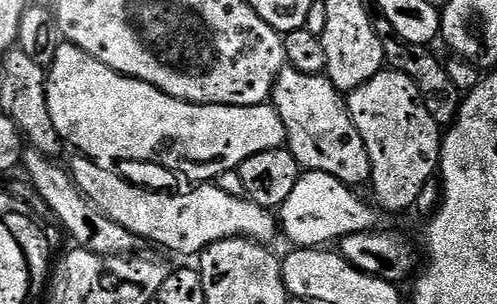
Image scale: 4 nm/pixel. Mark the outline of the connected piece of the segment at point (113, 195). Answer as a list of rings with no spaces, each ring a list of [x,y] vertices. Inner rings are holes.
[[[82,154],[74,157],[76,160],[69,164],[71,177],[75,180],[75,185],[79,191],[91,204],[106,214],[117,226],[125,226],[134,236],[139,237],[140,241],[151,244],[160,244],[163,248],[168,248],[171,252],[180,252],[183,256],[198,257],[213,242],[221,242],[229,238],[244,236],[246,240],[256,240],[264,246],[274,245],[275,239],[280,239],[281,229],[279,221],[268,209],[257,206],[253,201],[244,198],[242,195],[230,196],[220,185],[215,182],[203,182],[192,192],[179,192],[174,196],[171,192],[150,192],[147,188],[138,188],[135,184],[130,184],[123,176],[118,176],[115,172],[110,172],[110,167],[96,162]]]

